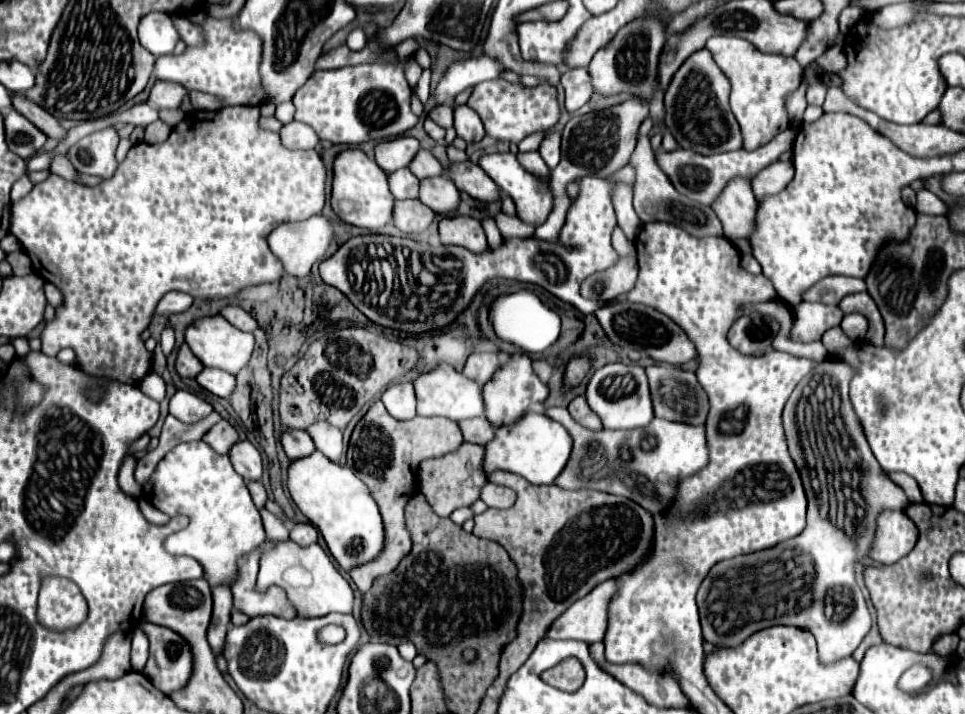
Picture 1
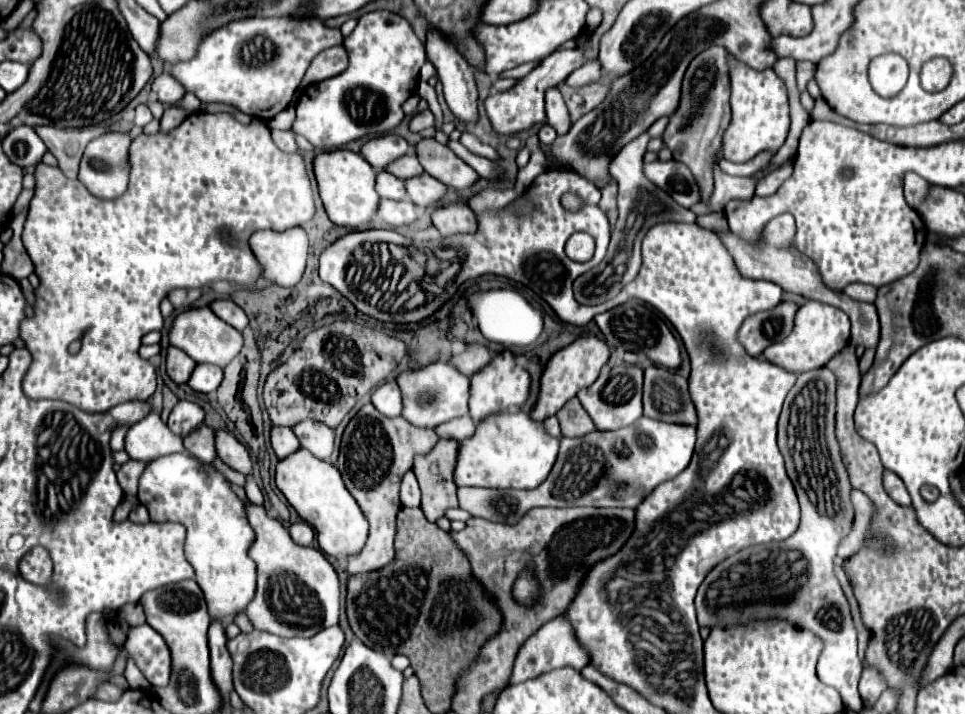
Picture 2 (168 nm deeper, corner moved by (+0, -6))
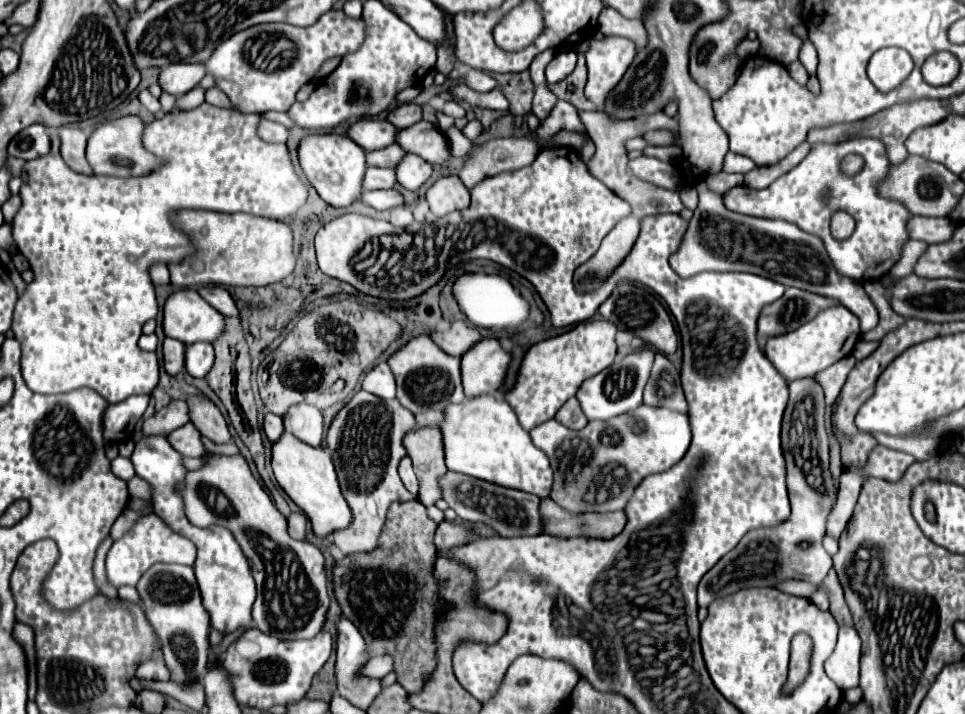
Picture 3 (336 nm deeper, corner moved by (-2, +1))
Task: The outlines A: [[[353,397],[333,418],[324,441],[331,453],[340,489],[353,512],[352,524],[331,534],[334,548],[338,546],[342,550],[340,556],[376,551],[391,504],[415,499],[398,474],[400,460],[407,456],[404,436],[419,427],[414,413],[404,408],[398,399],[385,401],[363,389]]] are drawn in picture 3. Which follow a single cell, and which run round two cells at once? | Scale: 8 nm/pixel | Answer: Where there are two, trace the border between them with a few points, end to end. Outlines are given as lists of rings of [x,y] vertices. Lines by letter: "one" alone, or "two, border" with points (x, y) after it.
A: one

